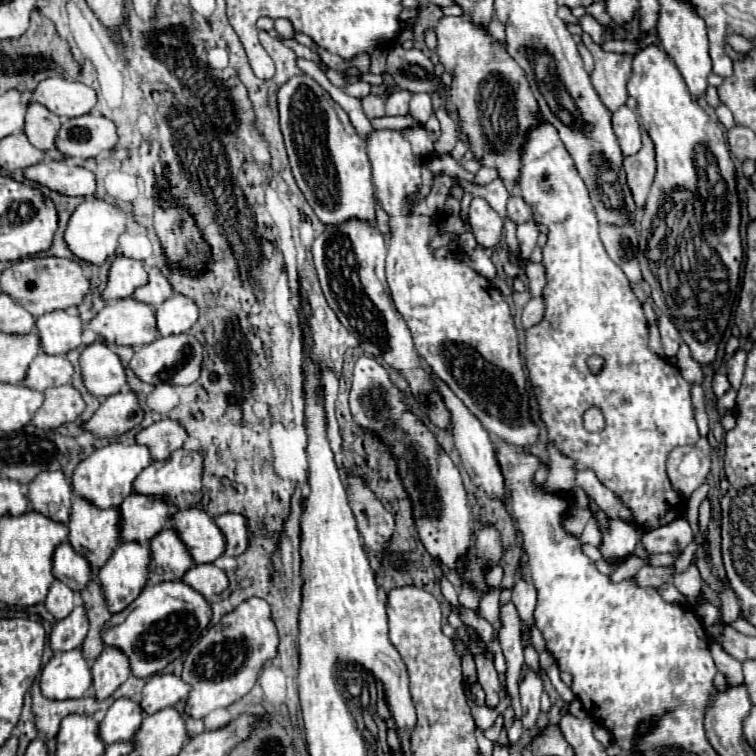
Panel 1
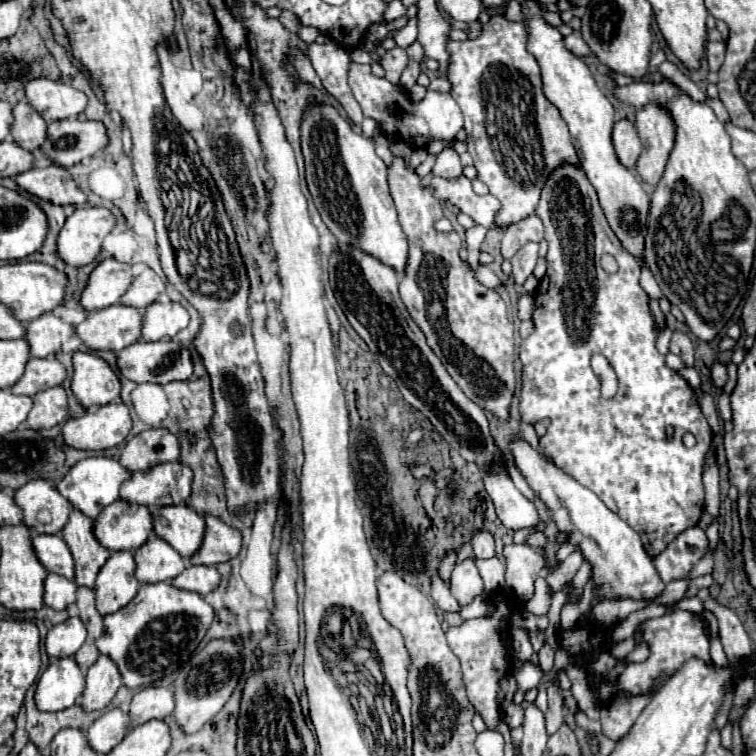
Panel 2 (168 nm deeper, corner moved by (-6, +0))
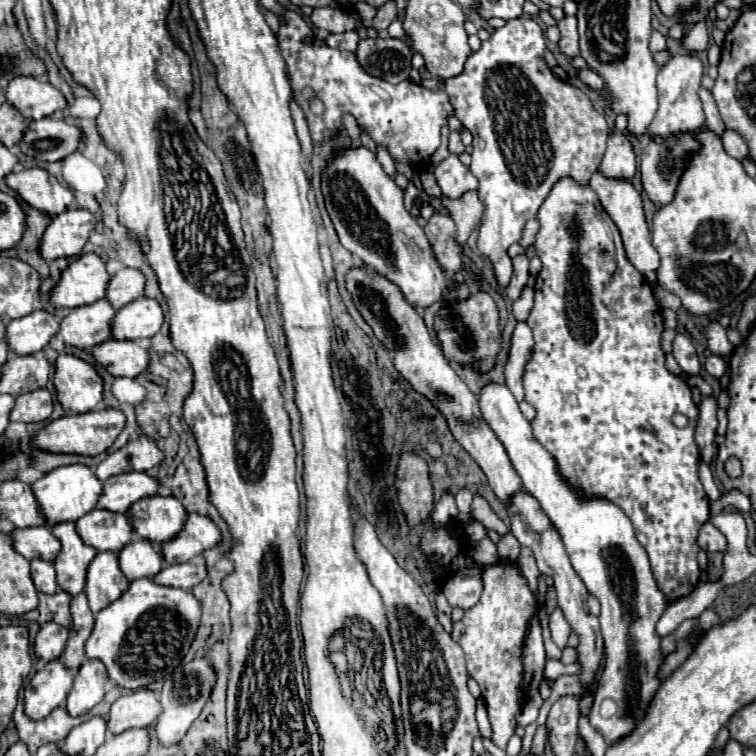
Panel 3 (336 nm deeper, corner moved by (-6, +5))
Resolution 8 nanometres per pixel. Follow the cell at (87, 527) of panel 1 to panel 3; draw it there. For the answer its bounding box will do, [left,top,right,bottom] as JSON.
[52,523,96,595]

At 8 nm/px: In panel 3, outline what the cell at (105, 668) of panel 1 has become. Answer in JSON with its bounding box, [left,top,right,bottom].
[64,659,108,717]

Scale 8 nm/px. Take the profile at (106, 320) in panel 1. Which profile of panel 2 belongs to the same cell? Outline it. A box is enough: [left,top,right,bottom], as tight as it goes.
[76,304,144,352]

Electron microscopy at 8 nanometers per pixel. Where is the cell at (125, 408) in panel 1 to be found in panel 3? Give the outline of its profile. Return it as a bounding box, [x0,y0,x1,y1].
[32,409,126,457]

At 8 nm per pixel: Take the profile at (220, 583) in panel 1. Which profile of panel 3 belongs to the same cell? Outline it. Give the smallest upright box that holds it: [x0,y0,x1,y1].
[152,563,206,589]

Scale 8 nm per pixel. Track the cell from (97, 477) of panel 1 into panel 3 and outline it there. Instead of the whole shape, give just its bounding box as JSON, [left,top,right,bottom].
[30,465,102,527]

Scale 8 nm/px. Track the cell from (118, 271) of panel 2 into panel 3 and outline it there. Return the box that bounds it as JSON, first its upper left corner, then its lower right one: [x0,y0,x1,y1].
[50,253,108,309]

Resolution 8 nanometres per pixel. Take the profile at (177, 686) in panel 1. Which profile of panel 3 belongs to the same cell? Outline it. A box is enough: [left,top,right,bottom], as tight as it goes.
[108,689,158,735]

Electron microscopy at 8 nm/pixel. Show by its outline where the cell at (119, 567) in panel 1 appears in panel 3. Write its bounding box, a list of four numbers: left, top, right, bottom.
[84,553,128,615]

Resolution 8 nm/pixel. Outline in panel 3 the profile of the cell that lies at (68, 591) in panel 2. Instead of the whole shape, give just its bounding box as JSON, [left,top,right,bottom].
[30,559,58,593]

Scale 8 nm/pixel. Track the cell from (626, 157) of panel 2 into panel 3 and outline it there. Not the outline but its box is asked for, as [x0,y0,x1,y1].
[598,133,636,181]

